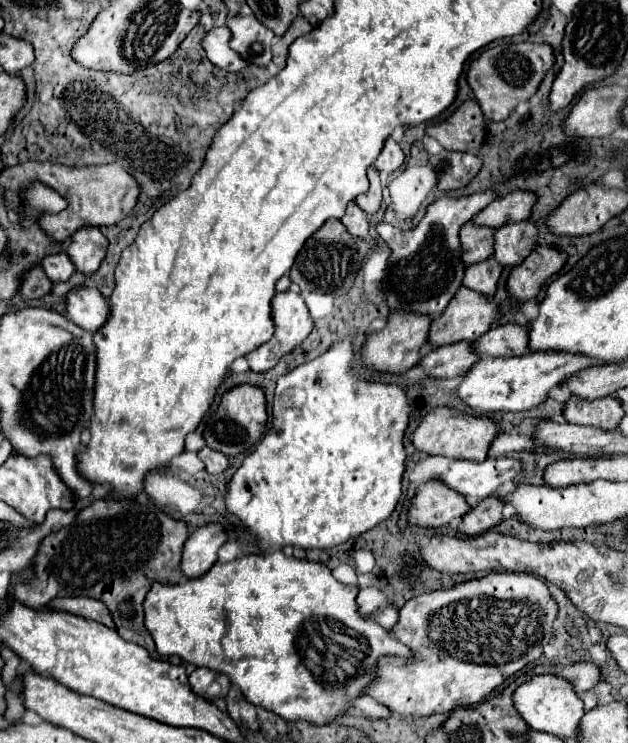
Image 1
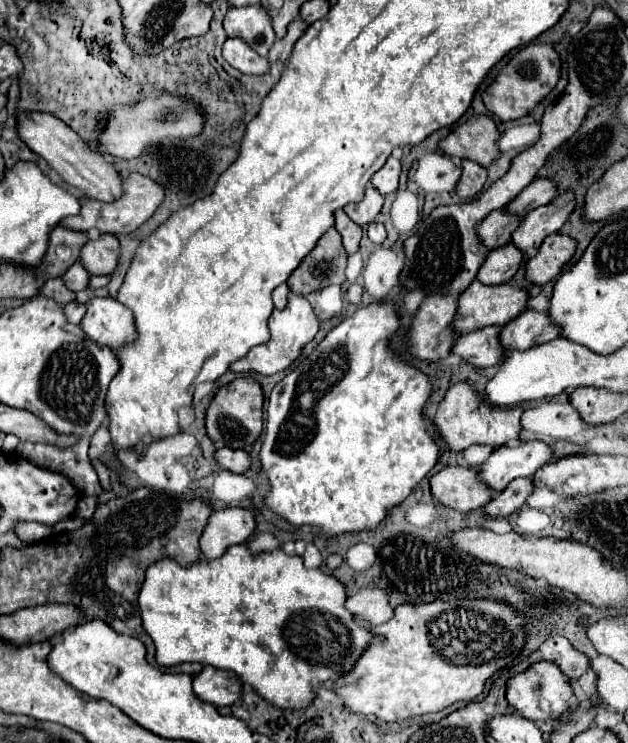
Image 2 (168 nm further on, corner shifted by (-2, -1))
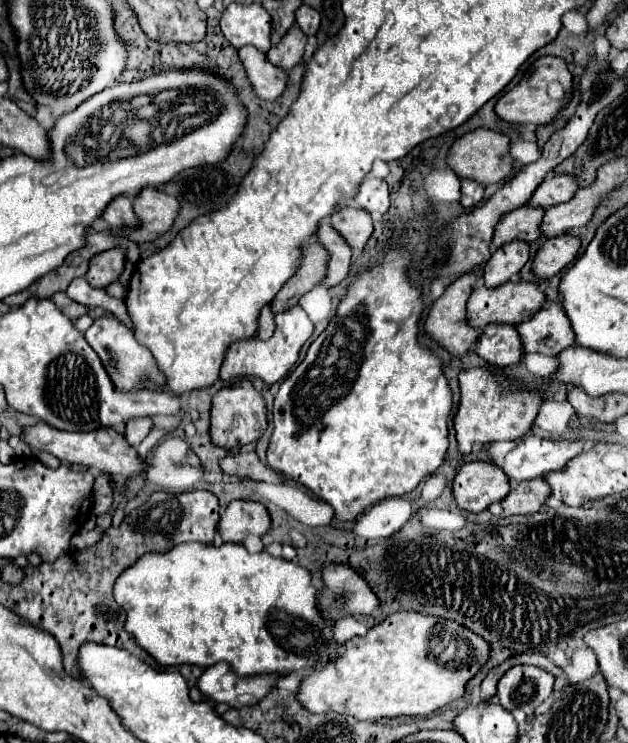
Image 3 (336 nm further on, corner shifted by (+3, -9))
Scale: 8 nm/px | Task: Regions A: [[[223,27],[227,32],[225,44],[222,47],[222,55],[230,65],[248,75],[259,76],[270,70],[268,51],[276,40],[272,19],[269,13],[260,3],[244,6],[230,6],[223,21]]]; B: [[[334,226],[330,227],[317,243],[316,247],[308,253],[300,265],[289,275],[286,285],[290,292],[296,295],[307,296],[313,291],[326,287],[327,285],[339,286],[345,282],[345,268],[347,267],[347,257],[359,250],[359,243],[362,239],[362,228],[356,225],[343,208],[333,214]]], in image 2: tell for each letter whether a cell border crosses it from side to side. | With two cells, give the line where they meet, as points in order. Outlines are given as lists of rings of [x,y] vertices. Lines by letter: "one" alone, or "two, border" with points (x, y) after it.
A: two, border (228, 38), (242, 38), (259, 55), (267, 58)
B: two, border (334, 225), (334, 228), (341, 237), (342, 247), (347, 256)

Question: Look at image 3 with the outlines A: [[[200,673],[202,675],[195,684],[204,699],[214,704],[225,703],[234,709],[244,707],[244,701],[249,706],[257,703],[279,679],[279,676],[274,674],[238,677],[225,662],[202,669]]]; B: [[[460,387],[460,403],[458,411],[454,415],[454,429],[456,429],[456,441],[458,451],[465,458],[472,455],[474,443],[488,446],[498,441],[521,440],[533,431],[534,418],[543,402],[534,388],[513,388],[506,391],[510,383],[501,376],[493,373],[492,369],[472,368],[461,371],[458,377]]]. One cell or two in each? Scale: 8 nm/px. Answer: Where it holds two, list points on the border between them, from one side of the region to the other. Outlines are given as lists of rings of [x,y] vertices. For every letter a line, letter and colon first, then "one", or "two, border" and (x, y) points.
A: one
B: one

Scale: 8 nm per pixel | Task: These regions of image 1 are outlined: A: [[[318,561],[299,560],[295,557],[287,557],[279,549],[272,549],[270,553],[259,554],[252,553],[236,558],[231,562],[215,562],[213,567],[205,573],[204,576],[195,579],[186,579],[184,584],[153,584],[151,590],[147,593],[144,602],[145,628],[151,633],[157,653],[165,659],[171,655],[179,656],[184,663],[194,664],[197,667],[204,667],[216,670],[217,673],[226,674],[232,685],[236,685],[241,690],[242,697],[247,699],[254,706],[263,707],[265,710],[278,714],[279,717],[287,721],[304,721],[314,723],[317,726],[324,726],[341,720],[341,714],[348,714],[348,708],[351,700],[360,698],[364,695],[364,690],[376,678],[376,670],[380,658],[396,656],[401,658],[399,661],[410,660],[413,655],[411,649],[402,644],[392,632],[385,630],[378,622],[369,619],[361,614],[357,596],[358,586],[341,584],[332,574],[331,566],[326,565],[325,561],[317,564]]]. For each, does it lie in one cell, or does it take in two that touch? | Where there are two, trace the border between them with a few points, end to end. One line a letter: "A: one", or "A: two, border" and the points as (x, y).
A: one

